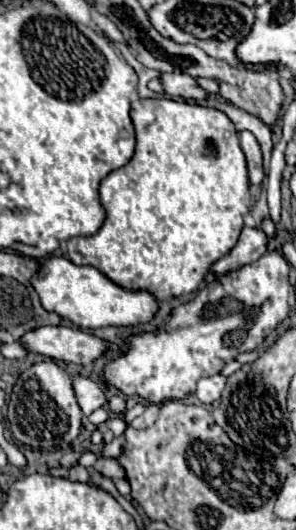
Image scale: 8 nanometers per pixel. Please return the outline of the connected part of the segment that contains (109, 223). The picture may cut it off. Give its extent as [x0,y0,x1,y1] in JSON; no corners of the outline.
[67,99,251,301]

